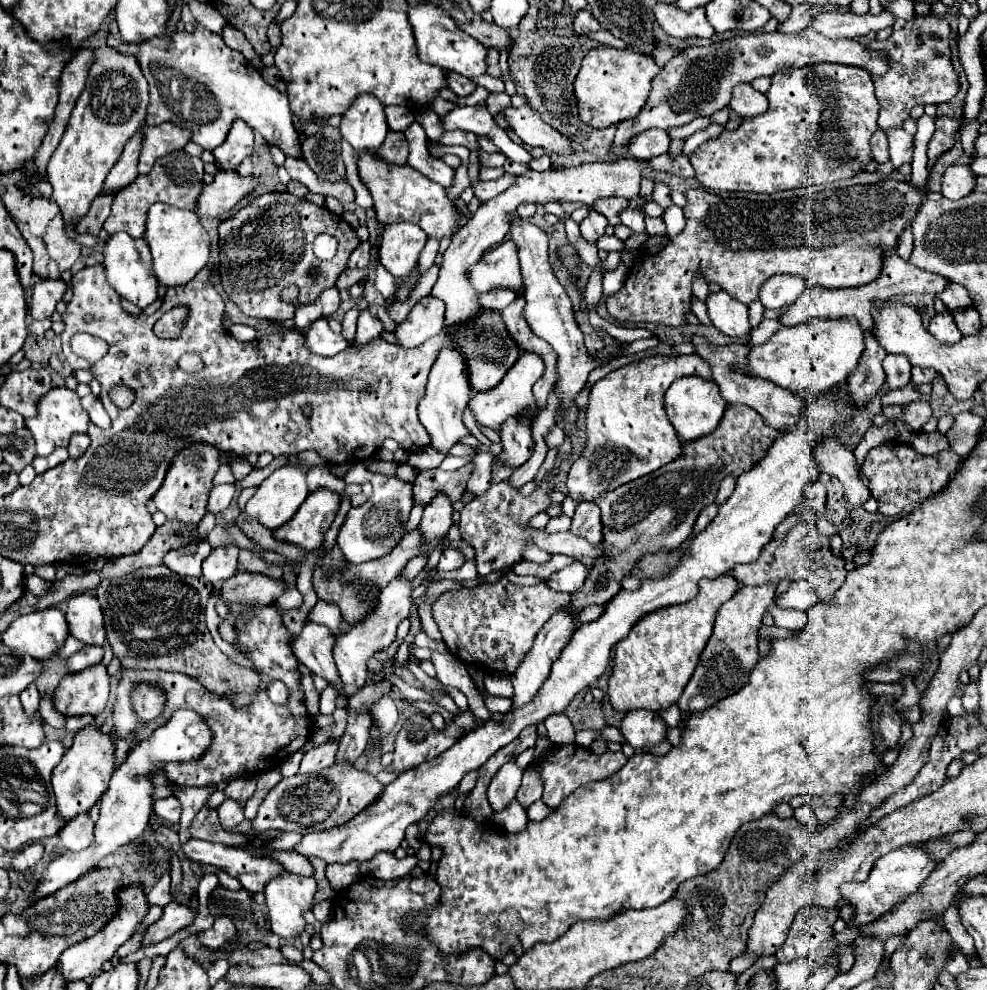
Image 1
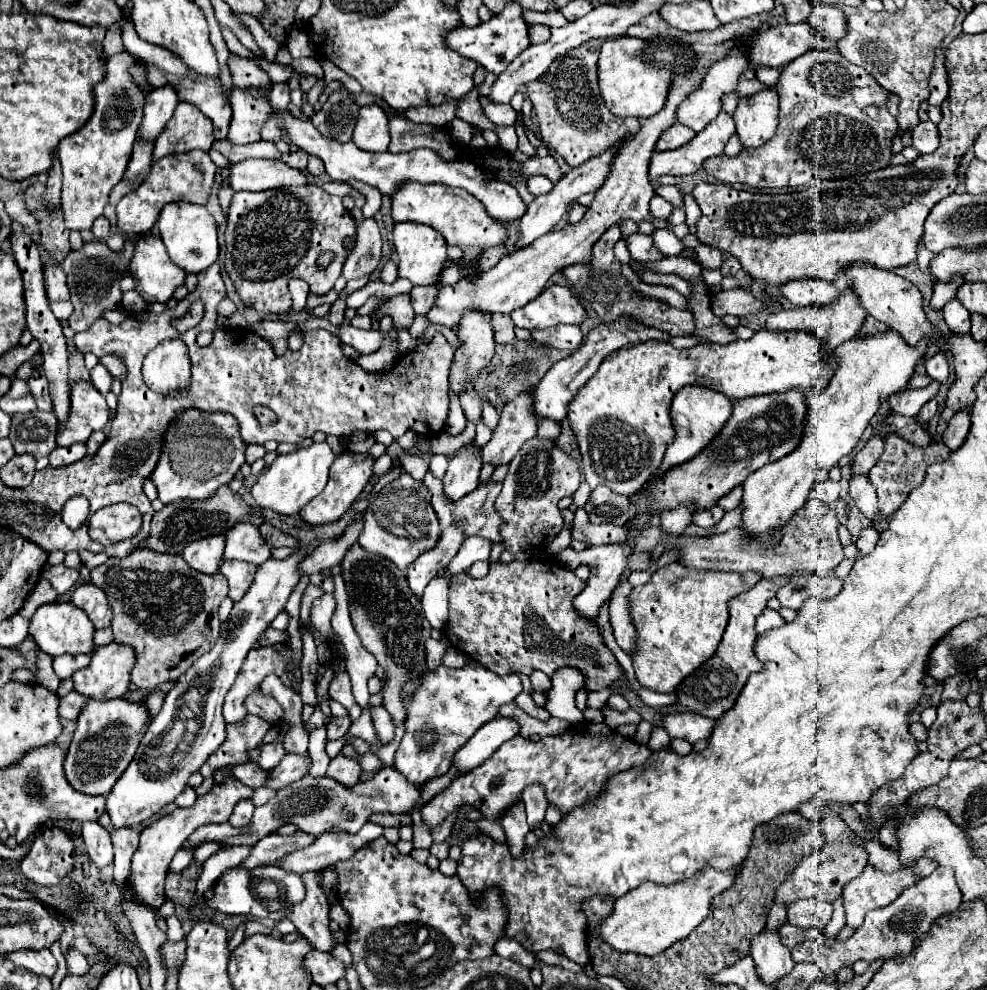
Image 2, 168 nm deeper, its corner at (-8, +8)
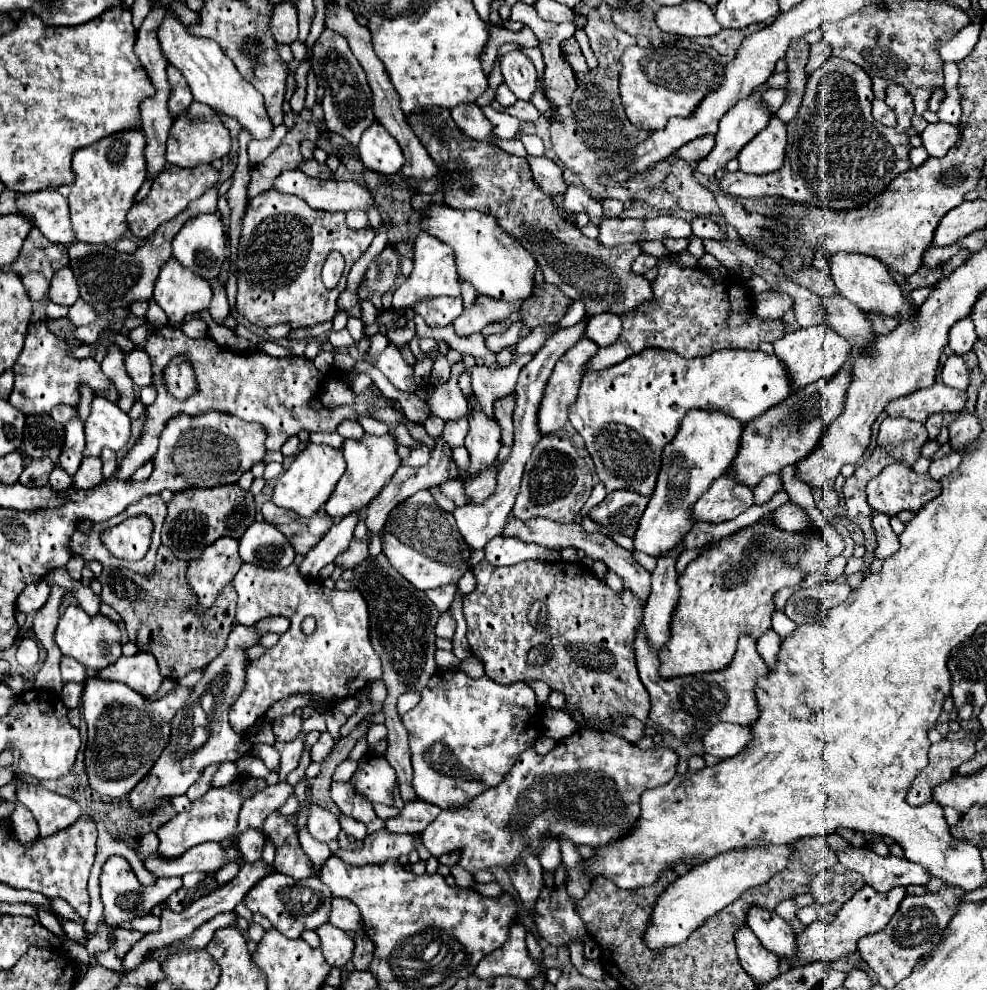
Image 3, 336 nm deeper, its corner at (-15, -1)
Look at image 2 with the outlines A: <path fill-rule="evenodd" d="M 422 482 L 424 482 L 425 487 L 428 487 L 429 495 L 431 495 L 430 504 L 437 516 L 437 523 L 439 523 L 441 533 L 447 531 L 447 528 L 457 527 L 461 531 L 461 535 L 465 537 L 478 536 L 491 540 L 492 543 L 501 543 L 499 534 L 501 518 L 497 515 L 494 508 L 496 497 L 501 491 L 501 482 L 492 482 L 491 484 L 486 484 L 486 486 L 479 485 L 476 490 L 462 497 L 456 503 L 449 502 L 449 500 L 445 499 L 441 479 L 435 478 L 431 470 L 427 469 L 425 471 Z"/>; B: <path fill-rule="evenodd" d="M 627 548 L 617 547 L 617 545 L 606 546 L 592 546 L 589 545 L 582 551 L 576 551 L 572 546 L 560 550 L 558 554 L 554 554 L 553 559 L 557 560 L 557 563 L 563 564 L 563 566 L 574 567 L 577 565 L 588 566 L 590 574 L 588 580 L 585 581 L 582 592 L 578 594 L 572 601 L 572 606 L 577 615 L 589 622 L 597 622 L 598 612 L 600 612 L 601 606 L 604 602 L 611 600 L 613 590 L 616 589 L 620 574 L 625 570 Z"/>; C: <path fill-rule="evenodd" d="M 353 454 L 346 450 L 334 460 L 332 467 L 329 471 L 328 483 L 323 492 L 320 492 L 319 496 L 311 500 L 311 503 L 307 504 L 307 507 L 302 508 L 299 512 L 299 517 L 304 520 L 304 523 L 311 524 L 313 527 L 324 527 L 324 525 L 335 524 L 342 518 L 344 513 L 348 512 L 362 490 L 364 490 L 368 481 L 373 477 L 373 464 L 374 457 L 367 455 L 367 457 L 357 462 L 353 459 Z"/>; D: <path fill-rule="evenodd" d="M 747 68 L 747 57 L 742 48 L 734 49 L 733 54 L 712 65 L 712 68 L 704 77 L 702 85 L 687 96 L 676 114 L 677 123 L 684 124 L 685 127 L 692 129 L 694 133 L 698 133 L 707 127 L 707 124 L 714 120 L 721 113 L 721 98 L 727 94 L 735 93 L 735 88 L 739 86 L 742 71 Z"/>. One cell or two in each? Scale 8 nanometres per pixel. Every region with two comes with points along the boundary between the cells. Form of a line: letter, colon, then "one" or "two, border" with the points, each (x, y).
A: one
B: one
C: one
D: one

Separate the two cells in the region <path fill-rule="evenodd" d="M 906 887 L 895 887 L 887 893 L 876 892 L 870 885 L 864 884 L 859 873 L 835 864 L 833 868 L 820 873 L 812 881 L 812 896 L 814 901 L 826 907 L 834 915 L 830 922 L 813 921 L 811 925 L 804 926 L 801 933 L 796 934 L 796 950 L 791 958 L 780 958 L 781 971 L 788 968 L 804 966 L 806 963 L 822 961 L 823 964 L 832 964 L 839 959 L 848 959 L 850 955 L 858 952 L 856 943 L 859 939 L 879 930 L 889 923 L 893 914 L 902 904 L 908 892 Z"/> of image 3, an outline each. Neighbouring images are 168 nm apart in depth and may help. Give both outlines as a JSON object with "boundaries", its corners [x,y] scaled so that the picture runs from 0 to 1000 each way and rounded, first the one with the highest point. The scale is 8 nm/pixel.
{"boundaries":[[[[846,873],[844,877],[831,882],[823,890],[825,910],[837,916],[843,924],[848,923],[853,914],[862,909],[872,896],[875,888],[870,882]]],[[[874,893],[866,905],[853,914],[844,929],[838,932],[833,929],[824,930],[822,934],[815,935],[812,942],[806,943],[805,964],[801,968],[790,968],[791,981],[815,976],[817,973],[833,971],[834,974],[843,974],[850,969],[859,969],[861,965],[869,962],[867,953],[870,948],[890,942],[901,932],[911,914],[914,913],[915,907],[920,904],[917,897],[907,896],[899,902],[891,902],[881,894]]]]}

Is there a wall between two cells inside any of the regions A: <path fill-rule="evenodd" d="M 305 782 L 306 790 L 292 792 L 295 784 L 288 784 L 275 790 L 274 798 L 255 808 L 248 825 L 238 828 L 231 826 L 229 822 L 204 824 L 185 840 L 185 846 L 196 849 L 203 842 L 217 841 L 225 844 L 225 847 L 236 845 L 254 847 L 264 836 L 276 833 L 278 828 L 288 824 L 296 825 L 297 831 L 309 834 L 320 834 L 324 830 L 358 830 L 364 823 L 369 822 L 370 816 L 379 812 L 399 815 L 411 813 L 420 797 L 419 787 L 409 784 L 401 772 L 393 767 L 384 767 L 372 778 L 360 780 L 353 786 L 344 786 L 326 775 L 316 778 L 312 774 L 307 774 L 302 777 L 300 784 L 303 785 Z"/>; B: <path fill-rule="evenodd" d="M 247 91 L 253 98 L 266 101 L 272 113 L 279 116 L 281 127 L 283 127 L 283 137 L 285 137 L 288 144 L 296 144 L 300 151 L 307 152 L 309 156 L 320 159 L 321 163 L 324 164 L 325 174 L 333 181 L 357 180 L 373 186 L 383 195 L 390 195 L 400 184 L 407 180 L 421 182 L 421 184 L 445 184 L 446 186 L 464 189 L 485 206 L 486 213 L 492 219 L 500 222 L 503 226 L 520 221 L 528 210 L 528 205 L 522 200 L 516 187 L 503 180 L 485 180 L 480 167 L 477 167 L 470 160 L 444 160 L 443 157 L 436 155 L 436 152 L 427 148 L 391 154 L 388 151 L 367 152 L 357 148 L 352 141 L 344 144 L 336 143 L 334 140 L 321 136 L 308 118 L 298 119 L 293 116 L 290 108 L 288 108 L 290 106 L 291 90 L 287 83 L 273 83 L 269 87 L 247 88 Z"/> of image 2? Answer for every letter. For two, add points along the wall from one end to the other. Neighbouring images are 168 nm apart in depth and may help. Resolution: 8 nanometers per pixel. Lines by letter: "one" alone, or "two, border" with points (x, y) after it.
A: one
B: one

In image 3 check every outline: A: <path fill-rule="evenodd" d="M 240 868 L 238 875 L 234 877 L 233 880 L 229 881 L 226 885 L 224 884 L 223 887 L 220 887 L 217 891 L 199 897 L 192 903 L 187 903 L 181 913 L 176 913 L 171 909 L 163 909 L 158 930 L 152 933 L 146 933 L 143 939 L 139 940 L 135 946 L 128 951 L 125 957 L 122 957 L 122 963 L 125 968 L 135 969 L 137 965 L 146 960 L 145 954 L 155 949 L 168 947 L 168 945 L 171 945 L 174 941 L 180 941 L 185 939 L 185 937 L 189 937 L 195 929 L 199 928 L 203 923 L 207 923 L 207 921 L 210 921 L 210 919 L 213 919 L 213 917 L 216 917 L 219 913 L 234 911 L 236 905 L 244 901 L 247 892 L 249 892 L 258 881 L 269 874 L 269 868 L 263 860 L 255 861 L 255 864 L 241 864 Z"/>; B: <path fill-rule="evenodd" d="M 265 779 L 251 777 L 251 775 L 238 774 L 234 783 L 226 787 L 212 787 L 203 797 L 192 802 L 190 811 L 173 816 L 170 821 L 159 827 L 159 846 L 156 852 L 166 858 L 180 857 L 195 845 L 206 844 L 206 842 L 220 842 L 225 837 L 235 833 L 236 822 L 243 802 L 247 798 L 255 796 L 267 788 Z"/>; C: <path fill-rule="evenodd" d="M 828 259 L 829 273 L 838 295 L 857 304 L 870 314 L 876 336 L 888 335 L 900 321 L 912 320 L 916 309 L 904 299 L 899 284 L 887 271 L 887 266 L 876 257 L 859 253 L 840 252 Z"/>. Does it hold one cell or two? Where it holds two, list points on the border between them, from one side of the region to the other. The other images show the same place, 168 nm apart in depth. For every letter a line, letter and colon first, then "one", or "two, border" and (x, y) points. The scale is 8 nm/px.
A: one
B: one
C: two, border (870, 314), (877, 313), (883, 316), (894, 316), (899, 322)

